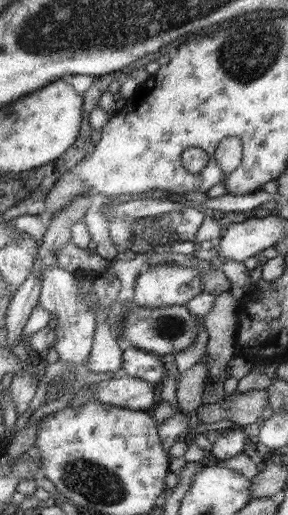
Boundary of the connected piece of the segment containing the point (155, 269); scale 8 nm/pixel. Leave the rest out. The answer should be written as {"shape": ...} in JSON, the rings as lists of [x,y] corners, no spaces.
{"shape":[[[156,264],[138,275],[133,303],[146,307],[184,306],[198,293],[204,293],[198,268]]]}

